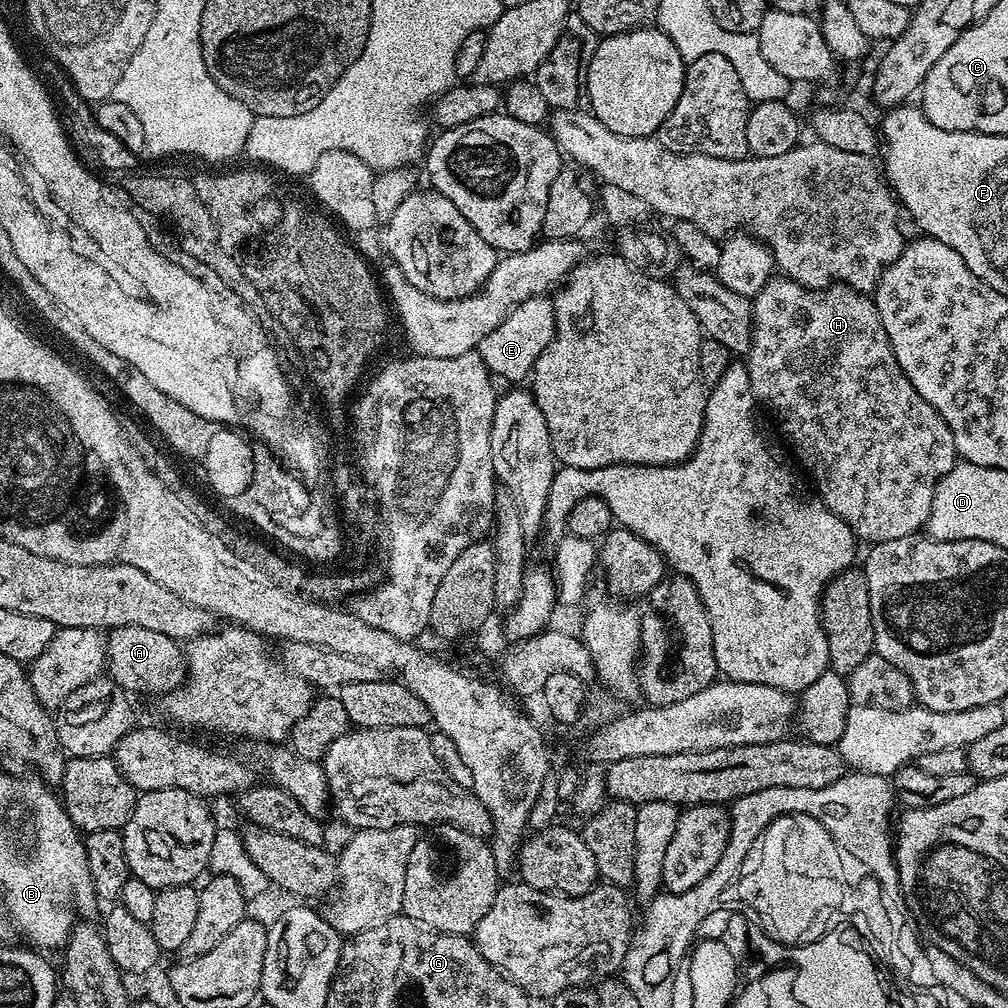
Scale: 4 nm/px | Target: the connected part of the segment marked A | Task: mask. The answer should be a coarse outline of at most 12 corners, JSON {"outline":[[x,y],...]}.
{"outline":[[146,626],[106,636],[106,672],[129,694],[184,683],[186,652]]}

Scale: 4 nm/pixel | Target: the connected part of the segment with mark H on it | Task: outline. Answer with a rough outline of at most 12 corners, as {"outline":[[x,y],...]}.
{"outline":[[776,274],[752,394],[857,541],[917,535],[954,434],[875,299]]}

